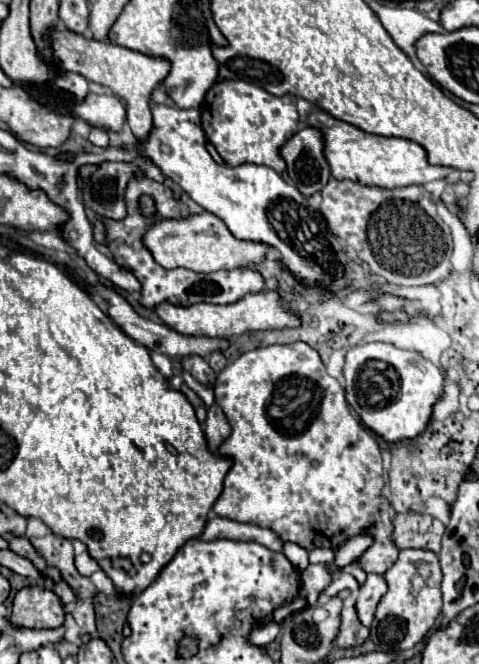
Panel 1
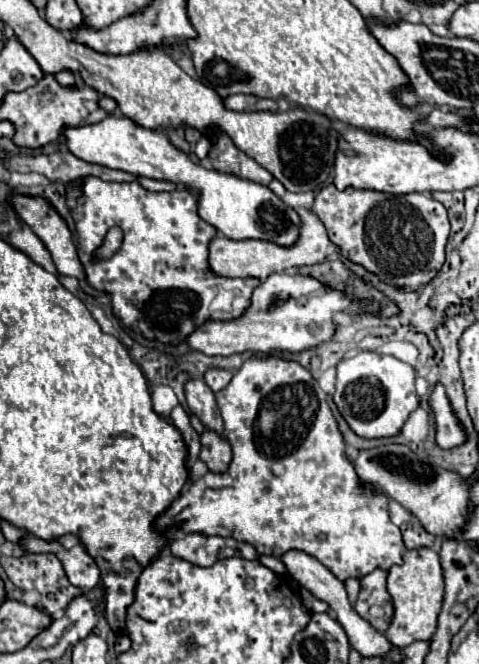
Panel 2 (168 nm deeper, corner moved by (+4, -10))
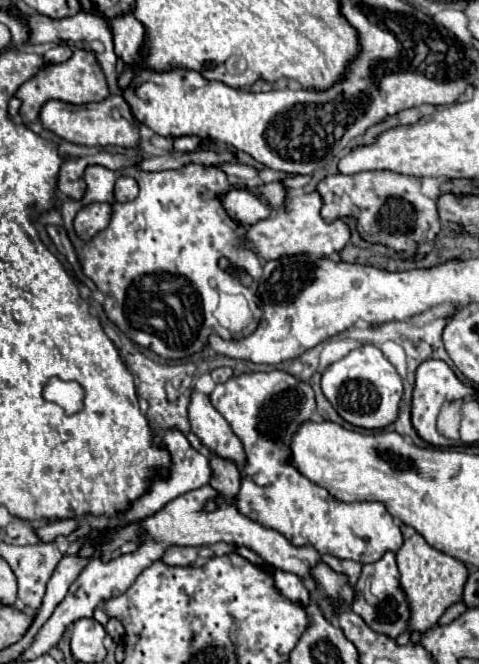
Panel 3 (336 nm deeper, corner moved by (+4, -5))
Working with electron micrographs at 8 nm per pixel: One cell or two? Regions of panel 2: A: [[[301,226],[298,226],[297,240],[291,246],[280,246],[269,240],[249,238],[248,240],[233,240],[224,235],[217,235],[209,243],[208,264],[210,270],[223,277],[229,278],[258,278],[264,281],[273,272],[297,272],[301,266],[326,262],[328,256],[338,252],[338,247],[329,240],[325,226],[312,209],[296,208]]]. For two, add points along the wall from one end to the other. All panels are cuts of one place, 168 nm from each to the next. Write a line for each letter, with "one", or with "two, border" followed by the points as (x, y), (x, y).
A: one

